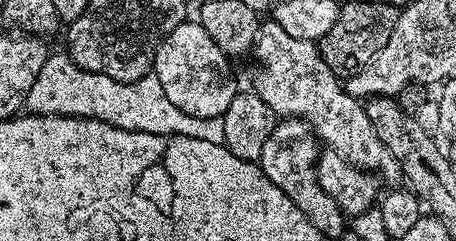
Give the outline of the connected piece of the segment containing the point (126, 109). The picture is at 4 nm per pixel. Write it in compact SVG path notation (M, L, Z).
M59 51L59 53L52 52L45 64L41 67L41 71L35 77L34 83L29 87L27 96L25 98L25 105L30 112L40 113L41 115L61 115L62 117L92 117L98 121L104 121L107 125L110 125L113 130L122 131L124 134L129 134L133 131L145 131L146 133L152 133L153 135L161 135L164 137L188 137L189 139L205 139L209 143L223 144L223 123L220 118L194 118L191 115L187 115L175 107L173 103L169 101L167 95L165 95L165 88L162 87L157 77L154 75L148 75L142 77L139 81L118 81L117 79L109 79L109 75L101 75L100 73L90 73L85 71L81 67L77 67L77 63L73 63L73 59L67 56L66 52Z

